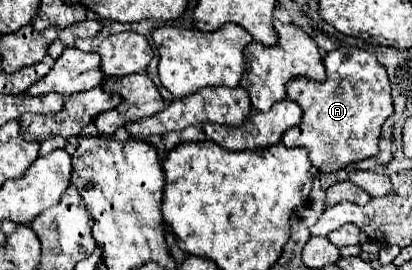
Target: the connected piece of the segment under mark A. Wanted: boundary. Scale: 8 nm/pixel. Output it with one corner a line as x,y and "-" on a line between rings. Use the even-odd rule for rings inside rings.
338,47
324,57
324,65
328,75
324,83
306,77
286,83
286,93
300,105
302,119
282,135
280,143
286,147
306,147
312,165
320,173
332,173
378,153
382,123
392,115
392,95
384,65
364,49

